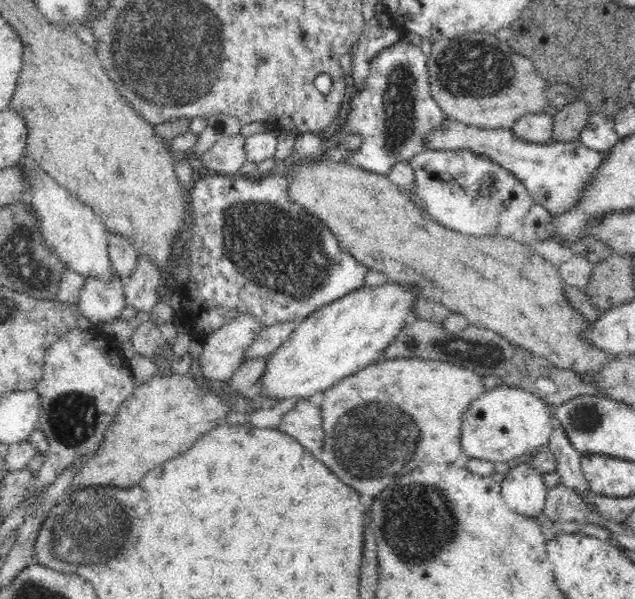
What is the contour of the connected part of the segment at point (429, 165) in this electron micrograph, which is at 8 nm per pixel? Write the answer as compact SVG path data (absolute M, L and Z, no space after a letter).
M425 150L410 160L415 174L412 200L435 222L445 228L477 237L500 236L505 239L523 241L522 224L534 202L521 181L502 166L481 155L469 151Z

